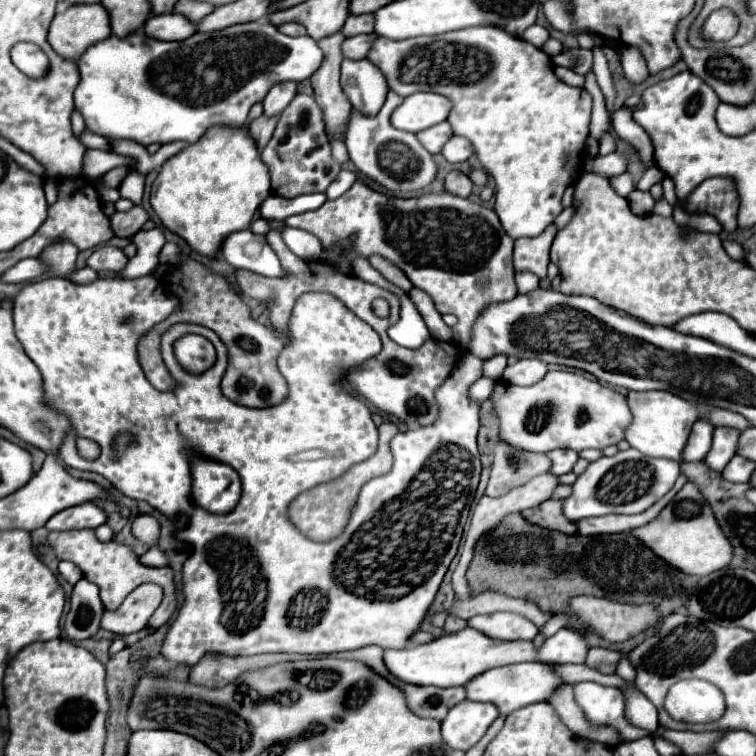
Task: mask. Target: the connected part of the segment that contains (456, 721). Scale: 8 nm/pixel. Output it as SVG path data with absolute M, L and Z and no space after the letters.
M461 701L451 707L447 717L441 723L443 741L451 749L467 751L471 749L487 731L487 727L497 719L497 709L491 703Z

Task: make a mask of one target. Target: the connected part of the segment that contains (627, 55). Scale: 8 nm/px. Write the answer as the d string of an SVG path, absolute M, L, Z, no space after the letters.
M623 47L621 65L623 65L625 77L627 77L633 85L639 85L639 83L643 83L643 81L649 77L645 59L643 59L643 55L641 55L635 47Z

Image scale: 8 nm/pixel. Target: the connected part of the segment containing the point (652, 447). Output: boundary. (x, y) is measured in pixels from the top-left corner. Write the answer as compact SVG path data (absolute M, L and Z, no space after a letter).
M629 391L627 399L633 413L633 423L625 433L629 445L647 457L681 461L692 426L698 419L696 405L669 391Z

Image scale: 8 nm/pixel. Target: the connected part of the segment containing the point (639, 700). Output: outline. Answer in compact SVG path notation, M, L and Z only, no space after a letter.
M623 691L627 697L627 719L631 723L635 723L637 727L647 729L649 733L653 733L657 729L657 709L655 705L639 691Z

